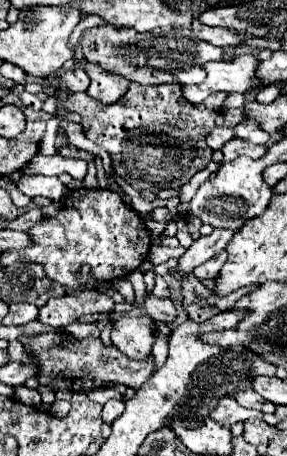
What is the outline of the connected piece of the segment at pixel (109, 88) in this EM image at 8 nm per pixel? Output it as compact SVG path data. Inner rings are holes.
M86 62L84 68L90 76L90 88L86 90L90 96L98 98L104 104L114 104L118 98L126 94L128 84L130 84L126 82L126 78L112 74L108 70L102 70L102 66L94 62Z

